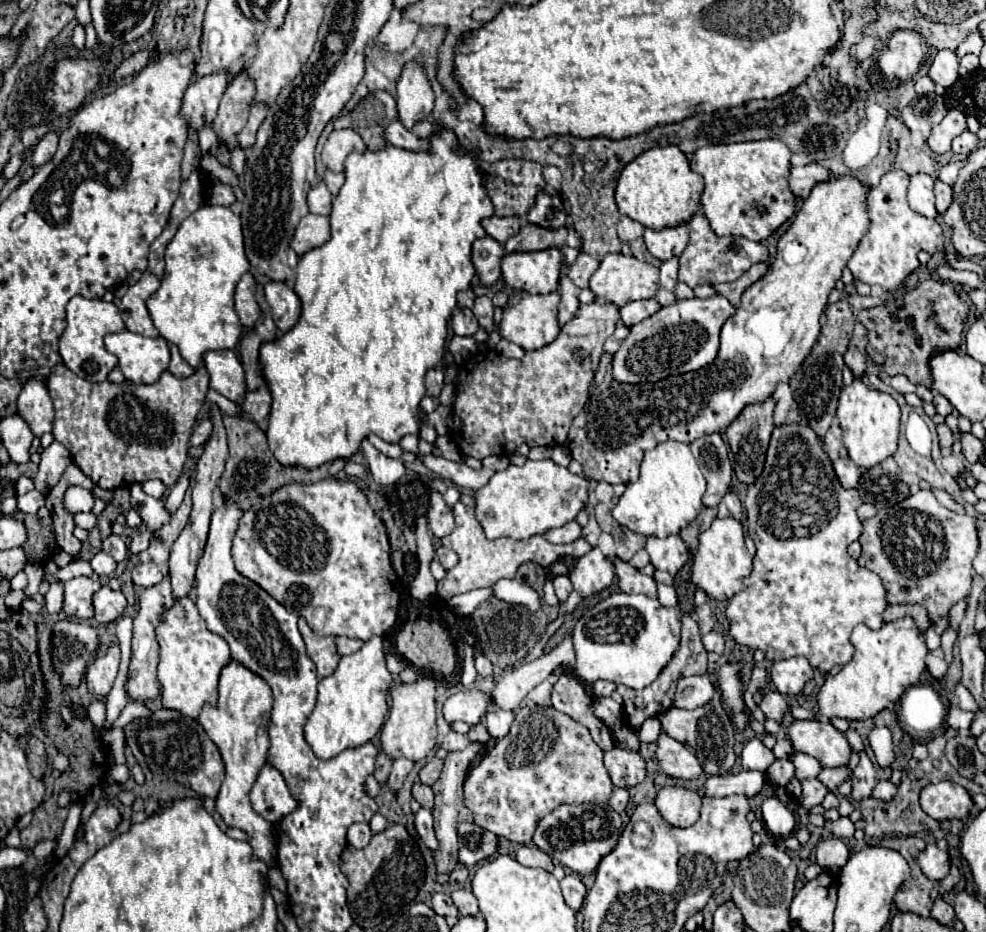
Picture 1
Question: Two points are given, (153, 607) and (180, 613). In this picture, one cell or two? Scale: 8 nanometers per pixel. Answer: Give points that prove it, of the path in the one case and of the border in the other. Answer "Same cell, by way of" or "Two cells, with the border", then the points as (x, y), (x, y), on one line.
Two cells, with the border (161, 691), (161, 685), (157, 676), (159, 643), (156, 637), (156, 629), (163, 622), (164, 611), (172, 608), (175, 600)

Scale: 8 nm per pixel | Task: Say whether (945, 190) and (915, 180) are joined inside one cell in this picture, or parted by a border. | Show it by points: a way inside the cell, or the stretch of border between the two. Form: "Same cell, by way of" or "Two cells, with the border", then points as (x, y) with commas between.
Two cells, with the border (936, 177), (934, 185), (934, 195), (935, 204), (940, 217)

